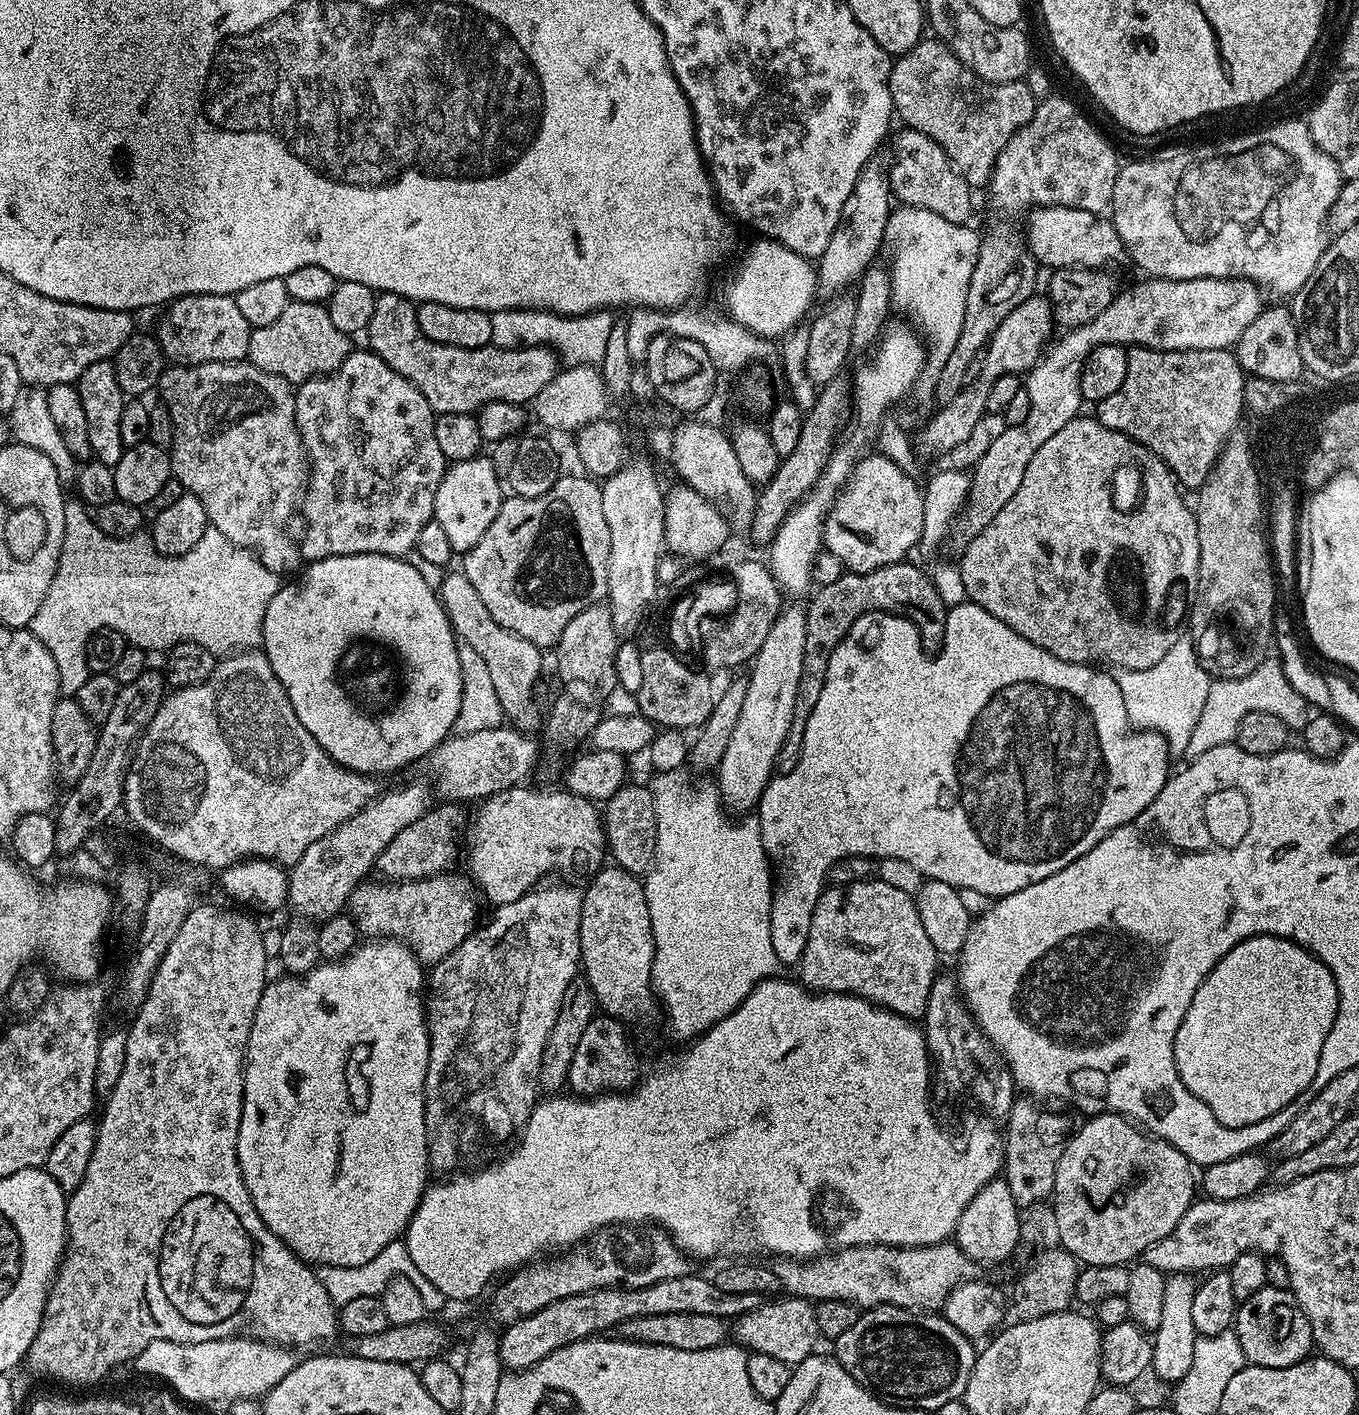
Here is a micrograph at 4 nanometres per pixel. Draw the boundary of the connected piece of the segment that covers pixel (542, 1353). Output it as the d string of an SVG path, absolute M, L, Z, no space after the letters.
M689 1274L679 1276L678 1279L663 1280L660 1283L651 1284L648 1287L640 1288L601 1288L593 1292L584 1292L582 1295L567 1296L566 1299L556 1300L554 1303L547 1304L542 1310L520 1319L511 1325L507 1325L501 1333L500 1339L500 1358L503 1365L511 1371L524 1371L532 1368L538 1362L547 1358L554 1350L561 1349L562 1346L570 1345L578 1340L589 1339L607 1332L610 1328L615 1329L628 1319L636 1317L646 1317L650 1315L692 1313L706 1314L720 1318L739 1318L759 1308L762 1298L758 1294L726 1294L718 1289L713 1279L702 1278Z

